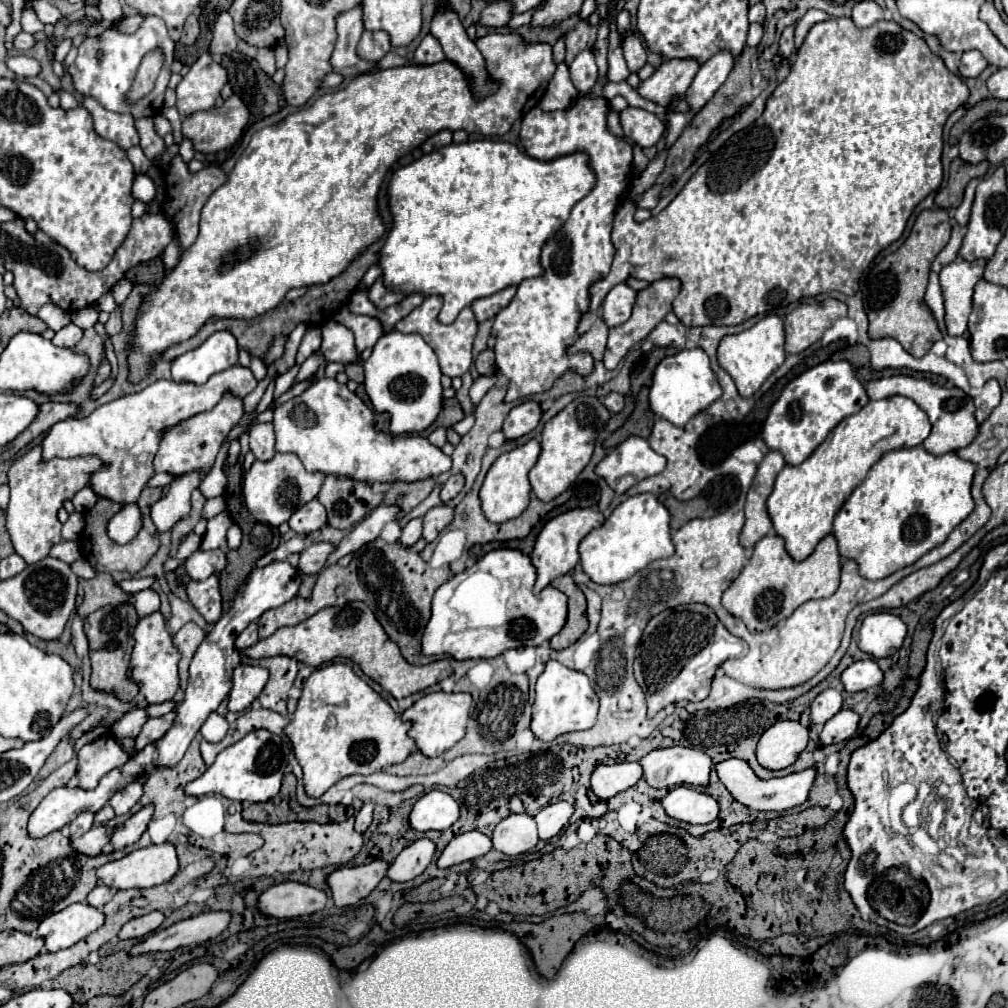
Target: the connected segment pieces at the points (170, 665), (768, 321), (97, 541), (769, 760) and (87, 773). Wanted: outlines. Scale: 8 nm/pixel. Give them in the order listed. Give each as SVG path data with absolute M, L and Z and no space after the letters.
M157 611L143 619L139 619L135 631L133 631L135 647L131 653L131 665L127 671L127 677L137 683L139 691L147 699L147 703L165 703L171 701L179 689L179 675L177 675L177 663L181 659L177 647L171 641L171 635L165 625L165 617Z
M767 315L763 317L757 325L751 329L737 333L737 335L727 335L721 339L719 349L717 349L717 359L719 365L733 377L737 391L741 397L751 397L763 381L785 361L786 351L783 348L785 343L784 323L777 315Z
M145 487L145 489L143 489L143 495L141 495L141 499L139 499L139 507L141 507L141 511L143 511L143 527L141 527L139 535L135 537L135 541L131 541L131 543L127 543L127 545L119 545L119 543L111 541L109 535L107 535L107 521L111 519L113 509L119 509L117 503L113 503L113 501L109 501L109 499L105 499L105 497L99 497L97 503L85 513L85 523L87 523L87 525L85 525L85 531L83 531L85 541L79 541L81 551L83 551L83 557L85 557L99 573L109 573L117 585L119 585L123 579L131 579L139 569L143 569L143 567L147 565L147 561L149 561L149 559L157 553L157 549L159 549L159 535L157 535L157 529L155 529L155 525L153 525L153 521L151 521L151 517L149 517L149 509L151 509L151 505L161 497L161 493L163 493L161 487Z
M777 721L759 739L757 761L761 767L785 769L807 747L807 729L797 721Z
M109 733L103 735L99 739L95 739L93 743L85 745L79 753L79 787L97 787L97 781L111 769L121 767L129 755L121 749L121 745L117 743L117 739Z

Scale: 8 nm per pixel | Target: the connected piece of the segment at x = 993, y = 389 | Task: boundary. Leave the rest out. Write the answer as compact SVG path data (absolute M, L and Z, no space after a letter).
M989 379L983 385L983 389L981 389L981 395L977 395L973 401L975 401L975 419L981 425L1001 401L1001 387L999 387L999 383L995 379Z

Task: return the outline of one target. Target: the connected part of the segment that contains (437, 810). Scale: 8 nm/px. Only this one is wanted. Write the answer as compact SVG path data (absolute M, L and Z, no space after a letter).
M433 789L419 797L409 815L409 825L415 831L443 831L459 819L459 803L445 791Z

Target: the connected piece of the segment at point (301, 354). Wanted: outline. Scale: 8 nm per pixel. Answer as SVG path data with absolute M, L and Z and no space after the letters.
M309 327L303 341L301 341L301 347L297 351L297 363L303 363L319 347L321 347L321 329L319 327Z

